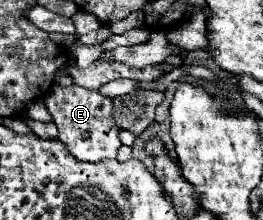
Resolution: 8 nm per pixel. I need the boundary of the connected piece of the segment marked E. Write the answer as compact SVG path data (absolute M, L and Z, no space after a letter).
M53 85L45 97L45 105L59 129L57 137L69 147L69 151L77 159L97 163L107 157L117 157L121 141L119 141L119 127L113 121L113 101L109 97L103 97L97 91L79 85L71 87Z

